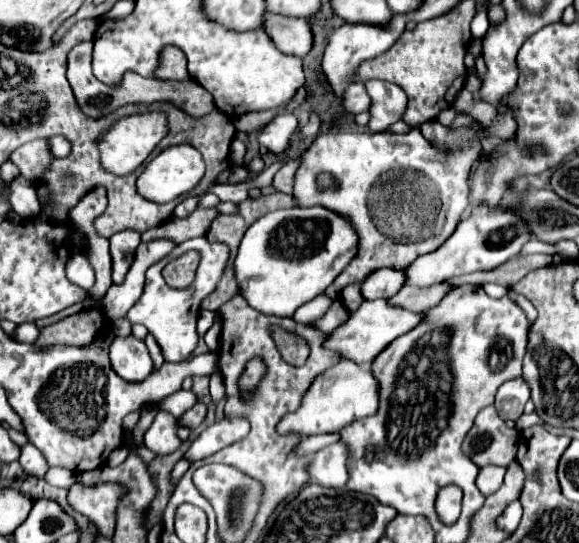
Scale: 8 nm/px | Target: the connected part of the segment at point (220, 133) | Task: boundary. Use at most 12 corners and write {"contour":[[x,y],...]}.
{"contour":[[160,103],[168,135],[150,157],[180,143],[194,145],[206,161],[202,195],[230,167],[232,119],[214,109],[194,119]]}

